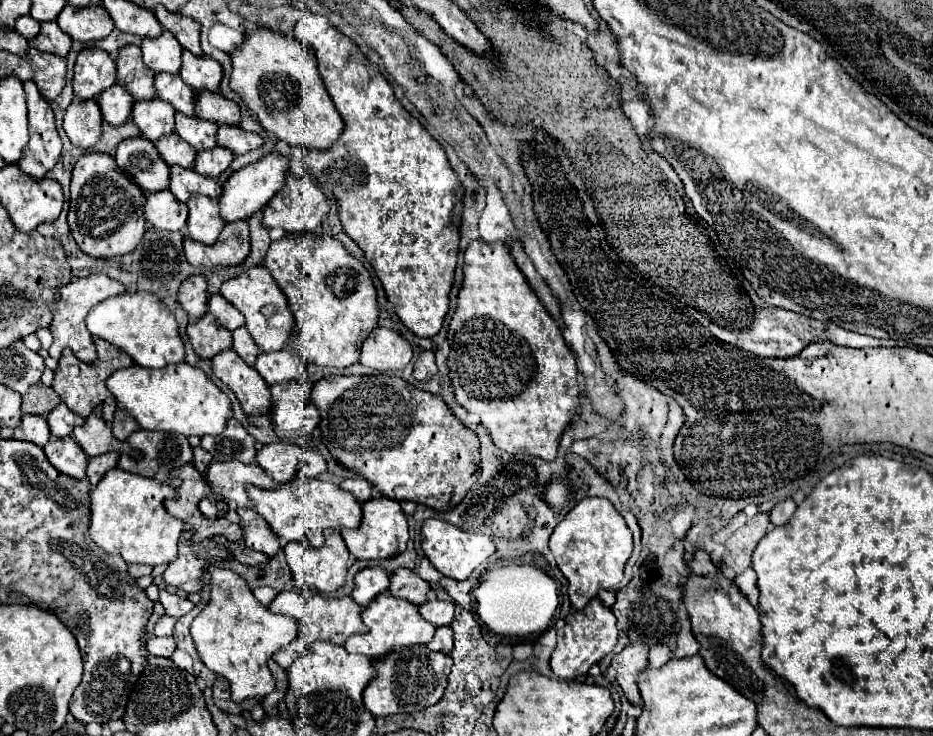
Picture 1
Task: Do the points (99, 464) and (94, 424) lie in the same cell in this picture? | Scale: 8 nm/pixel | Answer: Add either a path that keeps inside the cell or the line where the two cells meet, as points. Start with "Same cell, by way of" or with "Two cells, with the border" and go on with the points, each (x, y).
Two cells, with the border (89, 458), (93, 458), (94, 456), (101, 456), (102, 454), (107, 454), (108, 452), (113, 451), (117, 452), (120, 456)

